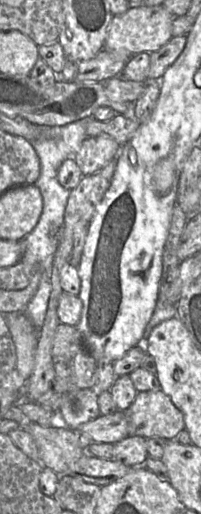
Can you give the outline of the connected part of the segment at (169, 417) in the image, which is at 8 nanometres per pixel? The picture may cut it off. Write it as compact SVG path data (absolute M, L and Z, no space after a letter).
M162 390L138 392L125 413L129 436L169 440L185 429L183 413Z

